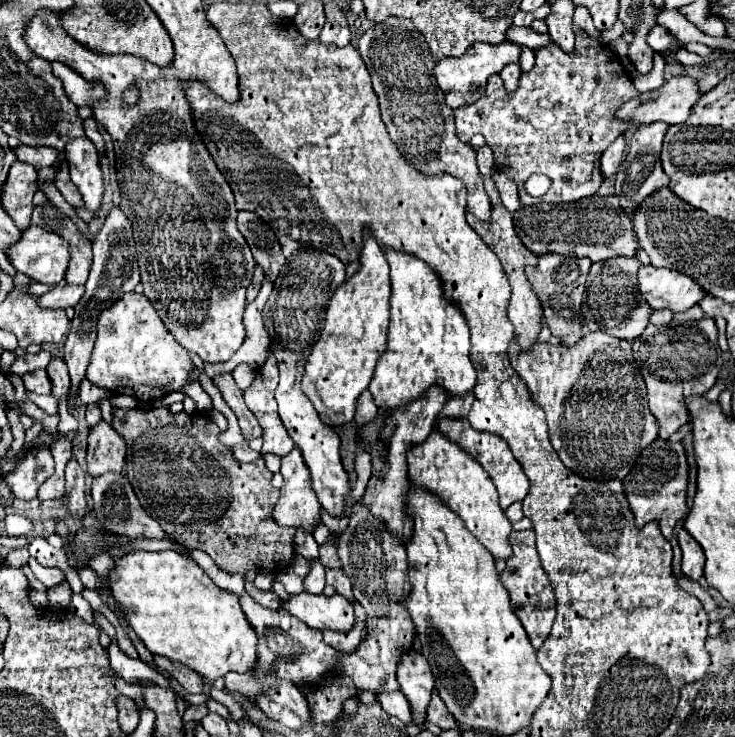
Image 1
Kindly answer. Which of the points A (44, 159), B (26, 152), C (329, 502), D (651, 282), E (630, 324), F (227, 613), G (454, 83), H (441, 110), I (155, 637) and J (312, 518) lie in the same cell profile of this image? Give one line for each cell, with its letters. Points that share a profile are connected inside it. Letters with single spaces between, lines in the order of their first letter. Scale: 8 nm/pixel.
A B
C
D
E
F I
G
H
J

